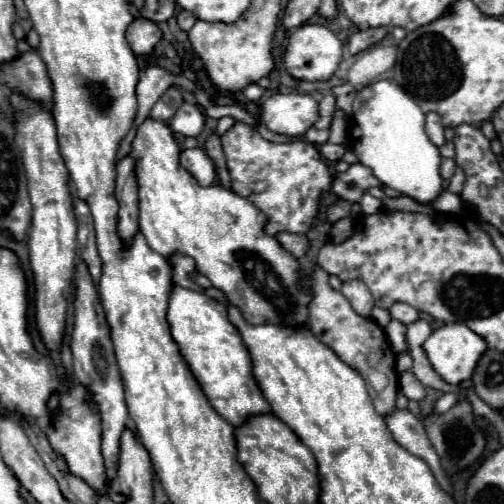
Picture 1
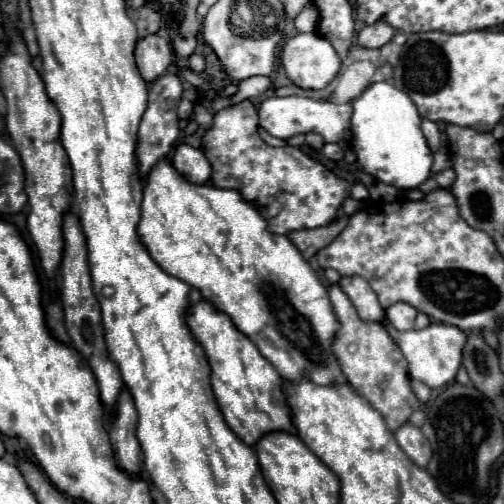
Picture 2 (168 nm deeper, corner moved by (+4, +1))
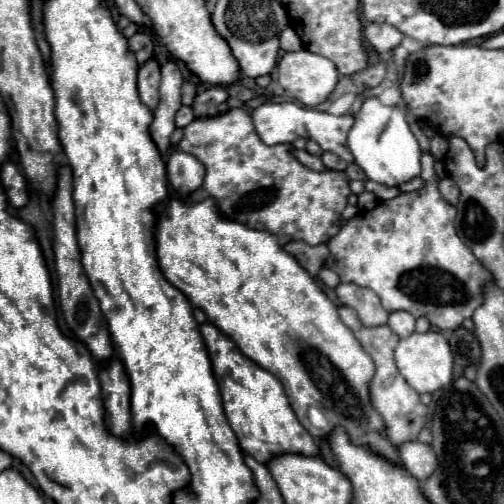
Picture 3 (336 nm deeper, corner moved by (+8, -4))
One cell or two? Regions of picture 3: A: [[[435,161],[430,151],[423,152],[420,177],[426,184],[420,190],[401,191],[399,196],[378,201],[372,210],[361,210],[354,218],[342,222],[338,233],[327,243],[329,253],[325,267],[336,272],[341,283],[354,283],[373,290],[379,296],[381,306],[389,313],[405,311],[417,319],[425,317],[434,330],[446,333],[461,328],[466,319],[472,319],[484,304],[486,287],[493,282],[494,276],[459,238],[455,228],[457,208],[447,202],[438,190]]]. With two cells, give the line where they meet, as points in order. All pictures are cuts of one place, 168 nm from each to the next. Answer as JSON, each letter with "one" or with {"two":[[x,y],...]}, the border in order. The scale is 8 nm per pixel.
{"A":"one"}

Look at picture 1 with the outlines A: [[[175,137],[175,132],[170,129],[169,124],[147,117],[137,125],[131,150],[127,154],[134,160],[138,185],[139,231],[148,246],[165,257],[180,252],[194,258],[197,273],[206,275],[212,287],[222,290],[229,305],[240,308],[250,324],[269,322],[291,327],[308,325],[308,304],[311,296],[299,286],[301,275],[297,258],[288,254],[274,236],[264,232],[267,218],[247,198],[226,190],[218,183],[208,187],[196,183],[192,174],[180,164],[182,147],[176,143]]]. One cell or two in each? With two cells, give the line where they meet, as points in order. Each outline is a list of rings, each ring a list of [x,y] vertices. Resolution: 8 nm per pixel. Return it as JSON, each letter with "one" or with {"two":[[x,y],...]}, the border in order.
{"A":"one"}

